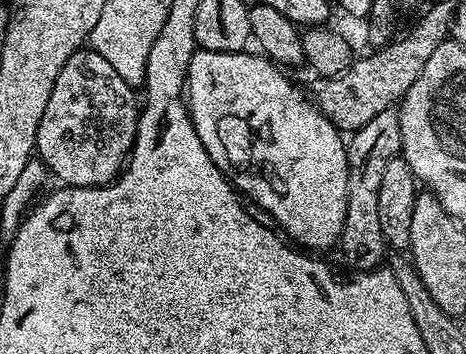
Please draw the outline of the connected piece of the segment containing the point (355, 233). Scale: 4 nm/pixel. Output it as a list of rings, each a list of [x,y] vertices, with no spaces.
[[[390,109],[378,113],[360,131],[354,132],[347,143],[347,200],[345,201],[345,225],[341,229],[338,250],[343,250],[343,259],[348,263],[346,266],[351,271],[373,271],[384,266],[388,258],[387,247],[389,240],[381,229],[381,201],[379,190],[381,189],[381,177],[385,177],[385,165],[396,158],[402,152],[401,129],[399,128],[398,110]]]

